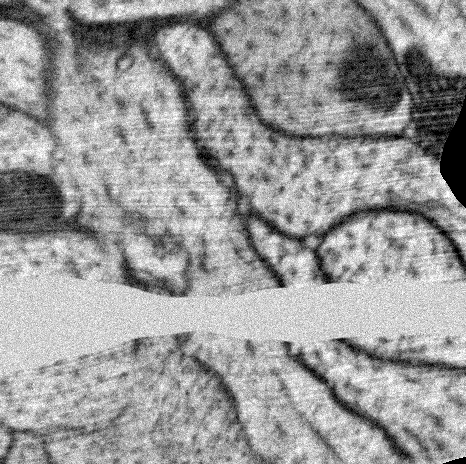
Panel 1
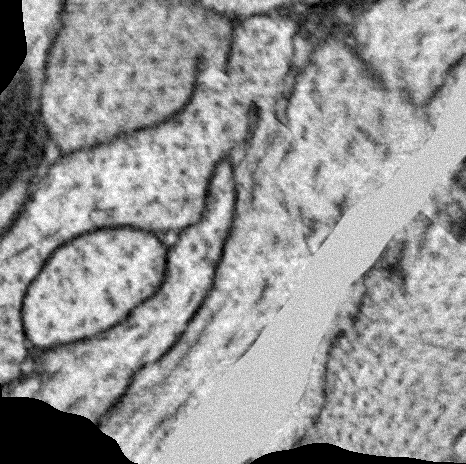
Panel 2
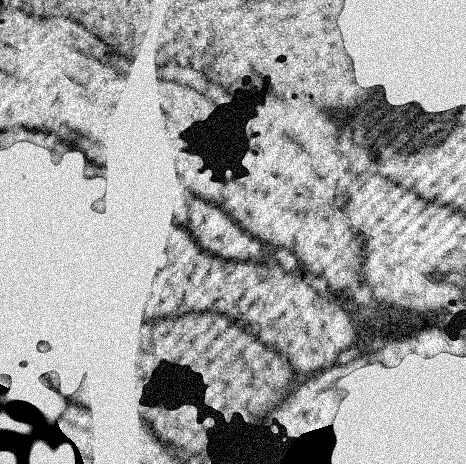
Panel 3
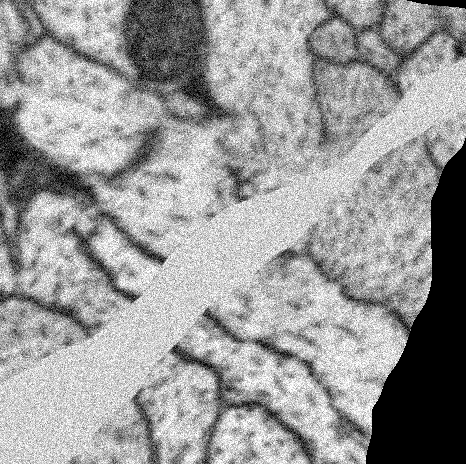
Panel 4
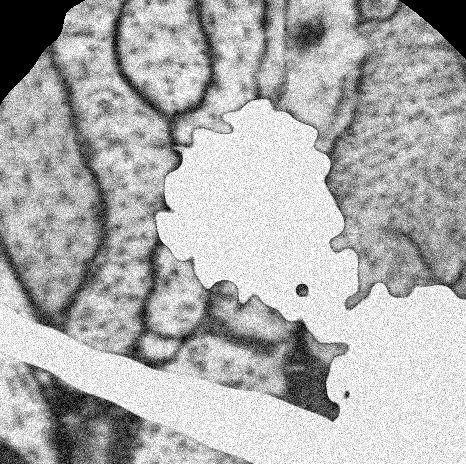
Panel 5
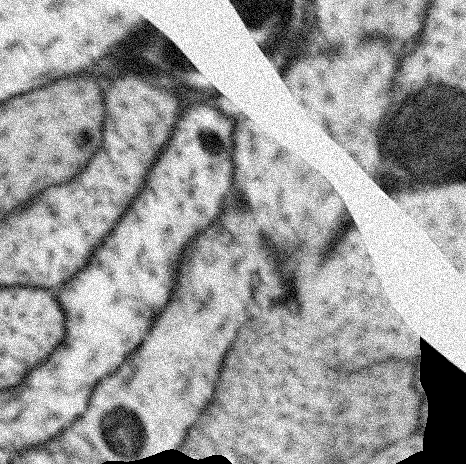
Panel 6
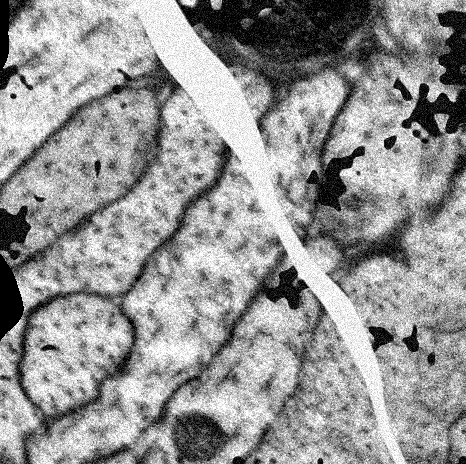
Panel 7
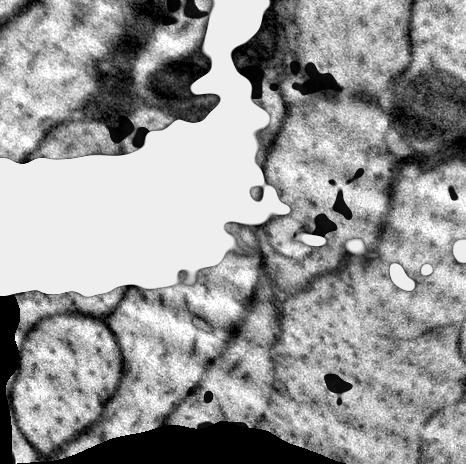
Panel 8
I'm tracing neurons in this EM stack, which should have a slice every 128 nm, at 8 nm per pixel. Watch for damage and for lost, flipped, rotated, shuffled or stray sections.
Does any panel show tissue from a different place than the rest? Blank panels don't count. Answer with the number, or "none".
none

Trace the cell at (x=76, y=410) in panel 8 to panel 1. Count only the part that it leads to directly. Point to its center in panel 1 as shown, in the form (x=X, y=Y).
(x=393, y=259)

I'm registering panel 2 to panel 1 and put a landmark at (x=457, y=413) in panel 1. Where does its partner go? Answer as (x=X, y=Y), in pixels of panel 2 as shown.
(x=54, y=385)

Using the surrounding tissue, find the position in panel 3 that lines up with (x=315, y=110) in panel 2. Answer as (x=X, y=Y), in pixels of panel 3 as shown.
(x=325, y=257)

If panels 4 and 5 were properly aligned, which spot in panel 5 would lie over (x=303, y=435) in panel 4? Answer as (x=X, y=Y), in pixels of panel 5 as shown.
(x=215, y=66)

